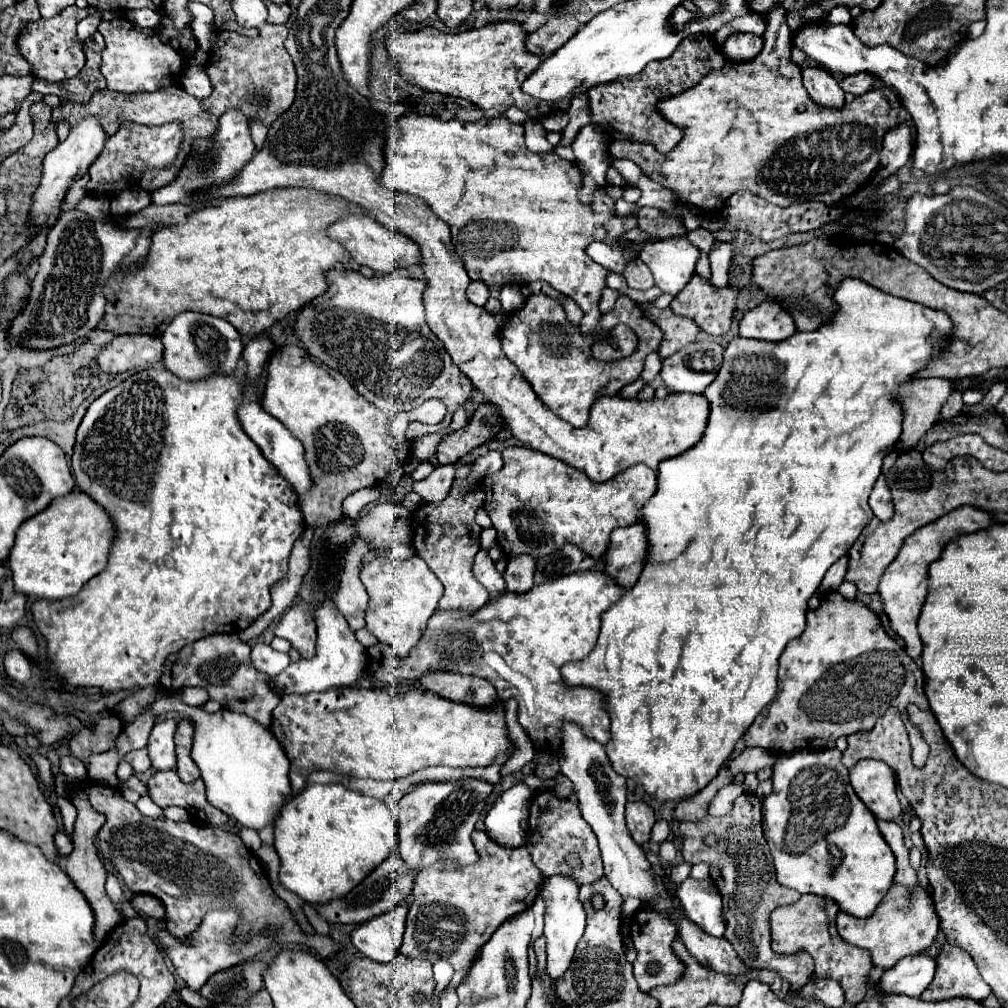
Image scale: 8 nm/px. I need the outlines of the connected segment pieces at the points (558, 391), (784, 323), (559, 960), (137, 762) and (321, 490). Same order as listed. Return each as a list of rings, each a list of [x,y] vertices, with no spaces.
[[[532,295],[526,299],[526,303],[516,309],[514,313],[510,313],[510,321],[506,323],[504,327],[504,339],[508,337],[516,337],[518,341],[524,339],[524,345],[520,347],[520,343],[516,345],[516,353],[514,355],[506,355],[522,373],[522,377],[530,383],[530,387],[534,389],[534,393],[538,395],[538,399],[552,411],[556,413],[560,419],[568,421],[572,427],[584,427],[588,423],[588,413],[590,413],[590,405],[602,397],[602,395],[618,395],[620,389],[632,381],[636,381],[642,373],[642,367],[644,367],[644,357],[650,353],[650,351],[656,351],[660,341],[662,341],[662,333],[660,329],[652,323],[652,321],[644,318],[641,321],[634,321],[634,333],[638,333],[638,347],[632,355],[624,357],[624,359],[618,359],[618,361],[610,361],[610,363],[602,363],[602,361],[596,361],[590,353],[590,339],[586,335],[582,335],[578,331],[578,325],[572,325],[566,317],[560,319],[558,311],[550,309],[546,311],[546,299],[552,299],[552,297],[546,297],[546,295]]]
[[[762,301],[740,321],[740,335],[760,341],[784,341],[796,333],[792,317],[776,301]]]
[[[552,875],[544,879],[542,899],[546,903],[546,911],[544,911],[544,937],[548,941],[548,967],[546,969],[552,975],[552,979],[558,979],[570,967],[576,943],[580,941],[584,927],[586,927],[586,913],[578,897],[578,883],[570,875]]]
[[[146,749],[130,751],[130,753],[126,753],[126,757],[124,757],[124,759],[132,765],[134,775],[140,775],[140,773],[144,773],[144,771],[148,771],[148,769],[150,769],[150,759],[148,759]]]
[[[286,345],[272,353],[268,363],[268,379],[262,397],[262,409],[276,417],[300,443],[304,445],[304,457],[310,469],[312,487],[300,501],[302,515],[310,527],[328,525],[342,515],[342,501],[358,489],[380,485],[386,475],[398,465],[394,461],[392,435],[388,431],[388,417],[372,403],[368,403],[338,371],[334,375],[314,363],[310,357],[296,357],[296,349]]]

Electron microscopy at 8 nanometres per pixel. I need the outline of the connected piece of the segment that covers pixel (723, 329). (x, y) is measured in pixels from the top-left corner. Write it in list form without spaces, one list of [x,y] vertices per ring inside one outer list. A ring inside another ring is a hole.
[[[694,275],[690,283],[672,299],[670,309],[678,315],[694,319],[702,331],[718,337],[728,333],[736,301],[738,289],[724,287],[714,291],[708,281]]]

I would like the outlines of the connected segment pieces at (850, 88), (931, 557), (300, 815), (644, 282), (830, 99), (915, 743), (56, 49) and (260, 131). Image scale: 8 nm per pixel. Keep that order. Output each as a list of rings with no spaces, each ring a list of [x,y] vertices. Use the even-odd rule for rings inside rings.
[[[856,73],[840,79],[840,87],[846,93],[854,93],[854,95],[864,95],[868,89],[872,89],[872,85],[874,85],[874,77],[866,77],[866,73]]]
[[[968,505],[958,507],[958,509],[938,517],[936,521],[916,529],[916,533],[912,533],[904,541],[904,545],[900,547],[900,553],[896,555],[896,559],[888,565],[888,569],[880,577],[878,595],[882,599],[882,609],[890,619],[890,629],[898,637],[904,639],[906,653],[912,659],[920,657],[920,651],[922,651],[922,641],[916,631],[916,621],[918,621],[918,613],[922,609],[922,601],[926,599],[926,569],[928,569],[928,565],[940,557],[940,553],[948,541],[952,541],[954,537],[960,537],[964,533],[974,533],[974,531],[986,529],[986,527],[990,527],[990,523],[994,523],[994,521],[986,511],[978,511]]]
[[[340,783],[308,785],[300,795],[284,803],[274,823],[274,849],[280,857],[280,883],[302,901],[314,905],[346,897],[374,867],[386,861],[394,847],[398,847],[398,824],[388,805],[382,799],[350,791]]]
[[[632,259],[626,265],[622,275],[624,275],[628,287],[634,287],[634,289],[650,289],[650,287],[654,287],[654,277],[652,277],[650,269],[640,259]]]
[[[810,67],[802,71],[802,77],[810,99],[818,107],[830,107],[830,109],[844,107],[844,93],[842,89],[838,89],[838,81],[830,71]]]
[[[906,725],[906,729],[908,729],[908,735],[910,735],[910,743],[912,743],[912,763],[916,767],[924,767],[926,757],[928,757],[926,741],[922,741],[922,735],[912,725]]]
[[[70,5],[70,7],[62,9],[56,17],[52,17],[52,19],[40,17],[38,21],[34,21],[22,29],[16,45],[18,45],[20,55],[30,63],[34,77],[40,77],[50,83],[58,83],[58,81],[74,77],[84,67],[86,59],[84,59],[84,53],[82,53],[82,47],[80,47],[78,35],[76,35],[76,25],[84,17],[88,17],[88,9]]]
[[[254,121],[254,123],[252,123],[252,141],[254,141],[256,153],[262,149],[264,139],[266,139],[266,127],[264,127],[260,121]]]

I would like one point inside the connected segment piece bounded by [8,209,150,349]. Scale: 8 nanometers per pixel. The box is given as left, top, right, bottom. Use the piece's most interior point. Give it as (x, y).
(66, 301)

